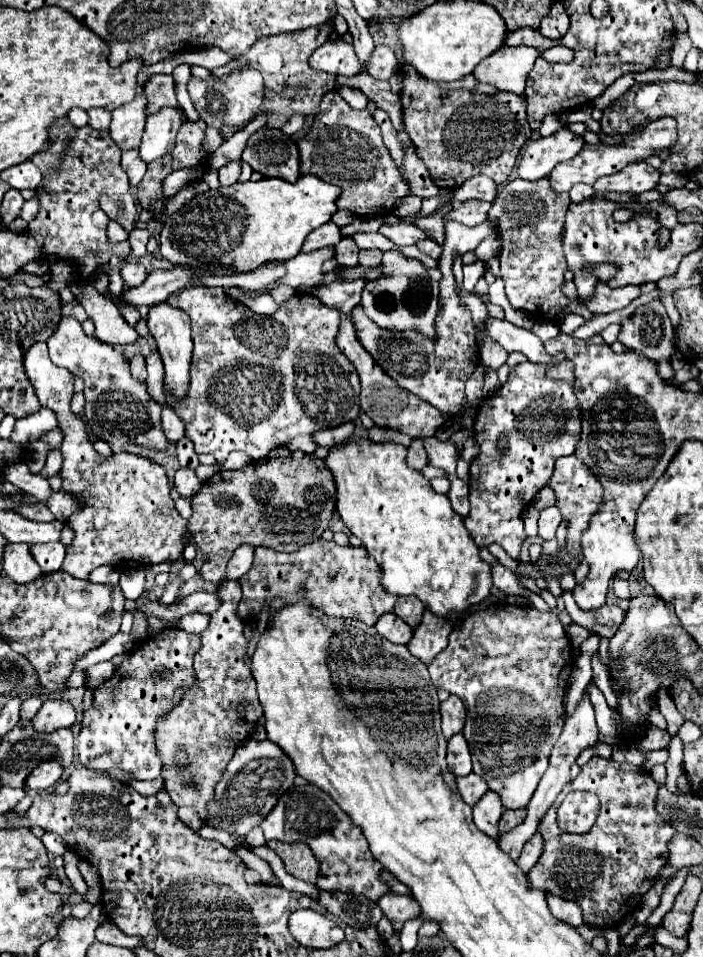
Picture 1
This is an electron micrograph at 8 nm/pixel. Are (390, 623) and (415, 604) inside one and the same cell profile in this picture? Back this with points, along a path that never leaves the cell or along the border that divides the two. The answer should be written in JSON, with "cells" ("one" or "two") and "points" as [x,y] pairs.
{"cells":"two","points":[[394,613],[397,614],[397,616],[399,616],[401,620],[404,620],[407,624],[409,624],[409,626],[411,626],[412,629],[414,629]]}

